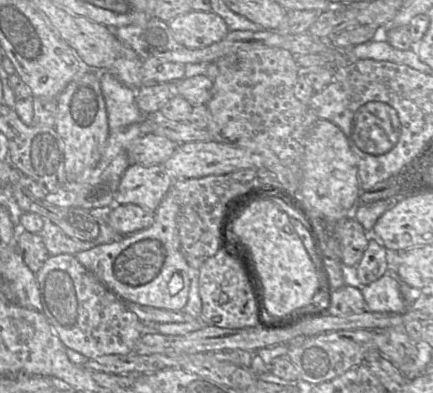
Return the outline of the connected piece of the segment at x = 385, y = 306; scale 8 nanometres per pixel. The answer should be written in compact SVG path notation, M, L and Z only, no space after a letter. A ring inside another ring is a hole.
M389 269L375 282L362 288L367 309L379 313L402 313L406 311L406 302L400 293L400 280L392 277Z

